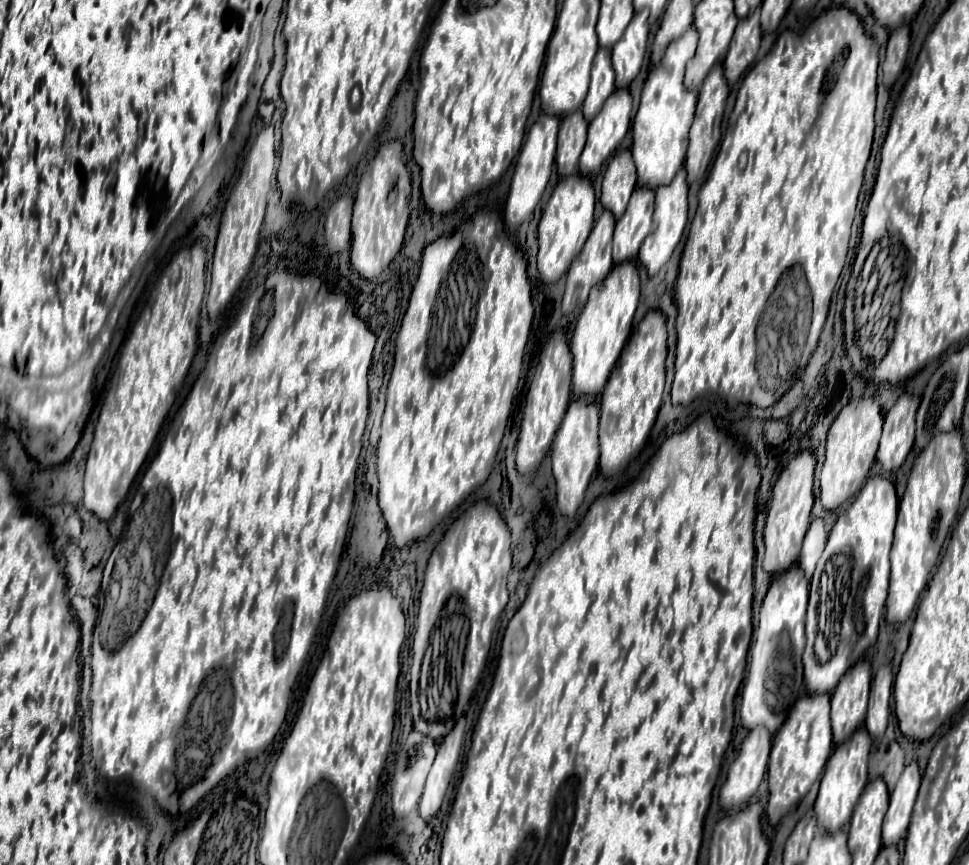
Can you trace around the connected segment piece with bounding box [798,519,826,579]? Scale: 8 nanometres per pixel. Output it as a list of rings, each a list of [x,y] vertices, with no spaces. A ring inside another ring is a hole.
[[[814,519],[814,521],[810,523],[810,527],[808,527],[808,533],[806,533],[806,539],[804,539],[800,557],[798,557],[798,567],[806,573],[808,579],[810,579],[812,573],[814,573],[816,561],[818,561],[818,557],[822,555],[824,545],[826,545],[824,521],[822,521],[822,519]]]

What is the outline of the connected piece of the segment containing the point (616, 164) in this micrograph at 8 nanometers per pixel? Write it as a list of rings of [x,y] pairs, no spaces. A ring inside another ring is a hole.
[[[616,151],[604,171],[602,195],[600,195],[602,207],[612,211],[614,217],[620,219],[634,187],[636,187],[636,169],[632,163],[632,155],[628,151],[628,159],[626,159],[626,153]]]

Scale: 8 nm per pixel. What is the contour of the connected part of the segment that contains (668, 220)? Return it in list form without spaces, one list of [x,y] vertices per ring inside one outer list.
[[[680,167],[680,173],[676,173],[676,177],[668,183],[662,185],[660,189],[656,189],[656,201],[654,201],[654,215],[652,215],[652,233],[648,233],[648,237],[644,239],[644,245],[640,247],[638,259],[642,261],[642,265],[646,267],[648,275],[656,275],[660,271],[660,267],[670,259],[674,247],[678,245],[684,227],[686,227],[686,219],[688,219],[688,183],[686,183],[686,169]]]

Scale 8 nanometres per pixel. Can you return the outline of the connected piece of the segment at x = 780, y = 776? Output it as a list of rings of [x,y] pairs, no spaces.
[[[812,693],[802,695],[796,705],[792,707],[792,713],[788,713],[788,721],[780,727],[780,733],[774,735],[770,761],[768,761],[768,785],[770,785],[770,801],[768,801],[768,819],[770,823],[778,823],[780,817],[790,809],[796,807],[798,801],[808,793],[816,777],[822,773],[826,759],[832,749],[832,729],[830,729],[830,695],[828,693]]]

